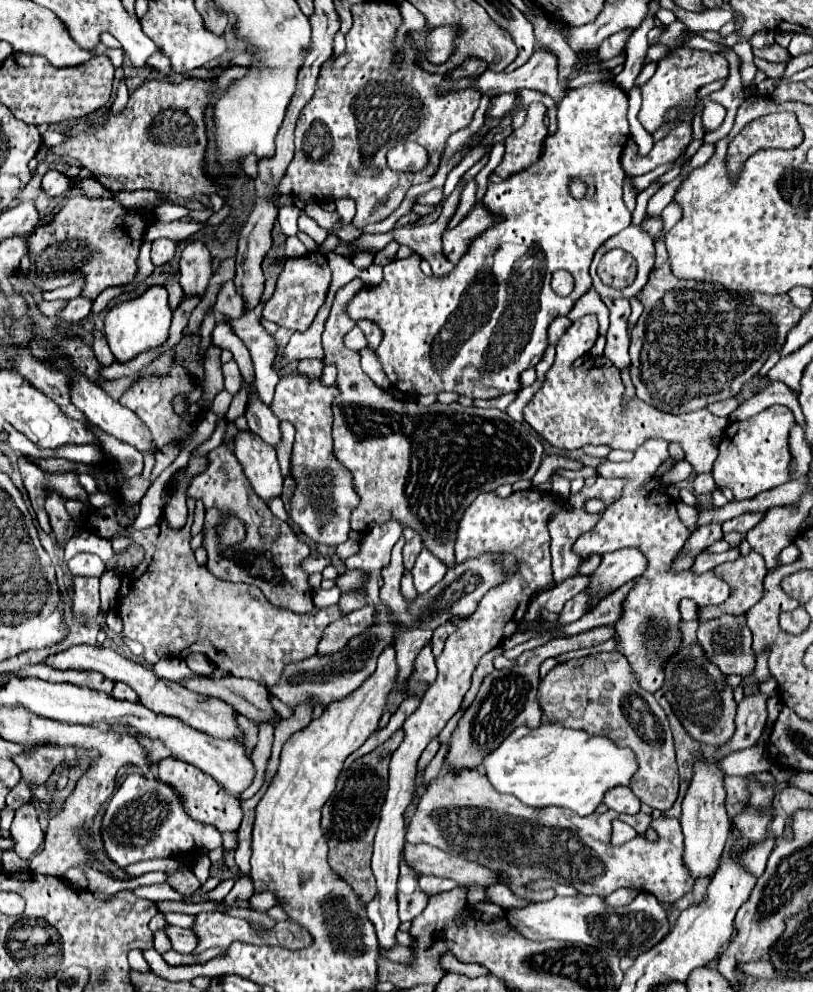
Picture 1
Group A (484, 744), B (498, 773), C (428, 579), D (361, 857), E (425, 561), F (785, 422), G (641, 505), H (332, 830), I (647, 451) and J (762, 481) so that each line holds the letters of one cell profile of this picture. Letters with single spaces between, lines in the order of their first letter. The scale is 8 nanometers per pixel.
A
B
C E
D H
F J
G I

